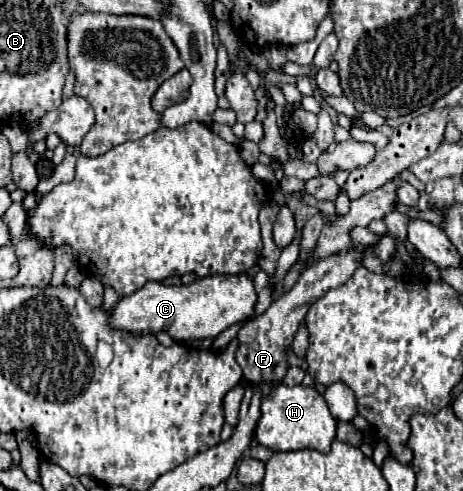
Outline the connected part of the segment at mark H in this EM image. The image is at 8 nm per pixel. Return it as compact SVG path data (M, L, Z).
M280 383L260 403L260 419L254 431L252 443L264 445L270 451L298 451L298 449L316 449L322 453L330 451L330 443L336 435L336 419L330 415L324 397L304 385L288 387Z

